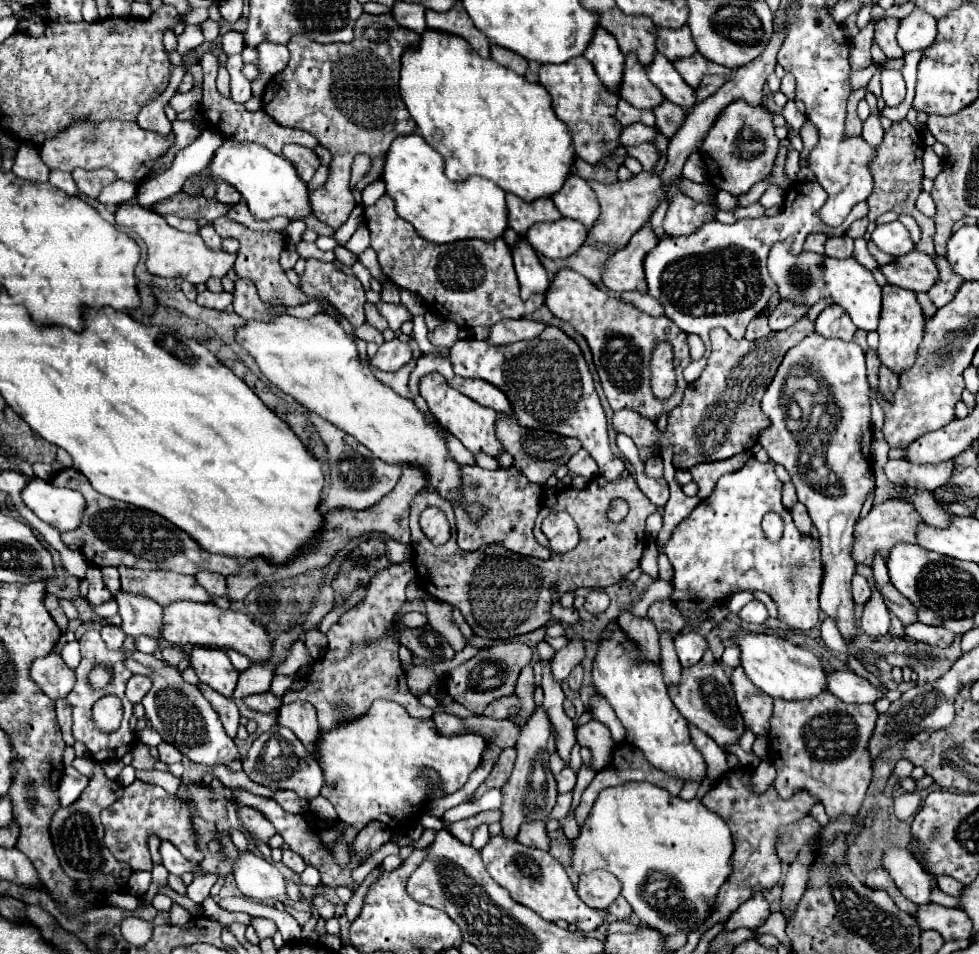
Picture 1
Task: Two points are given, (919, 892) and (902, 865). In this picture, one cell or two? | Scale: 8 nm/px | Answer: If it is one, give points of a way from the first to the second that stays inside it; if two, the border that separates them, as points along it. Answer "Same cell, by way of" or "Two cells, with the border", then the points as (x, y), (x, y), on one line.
Same cell, by way of (920, 887)

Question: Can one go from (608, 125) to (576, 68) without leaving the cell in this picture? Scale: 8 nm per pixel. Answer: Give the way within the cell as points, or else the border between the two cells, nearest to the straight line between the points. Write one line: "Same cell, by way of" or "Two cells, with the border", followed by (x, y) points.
Same cell, by way of (590, 119), (590, 84)

